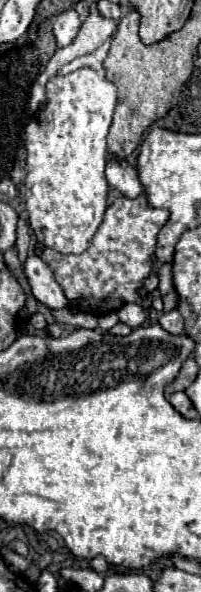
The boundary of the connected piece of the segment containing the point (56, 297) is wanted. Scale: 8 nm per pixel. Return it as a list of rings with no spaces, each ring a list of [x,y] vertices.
[[[37,255],[27,257],[25,275],[29,279],[29,285],[31,285],[35,299],[41,301],[45,307],[49,307],[49,309],[73,307],[73,301],[69,301],[65,297],[65,293],[63,293],[61,285],[57,283],[51,267],[43,259],[39,259]]]

